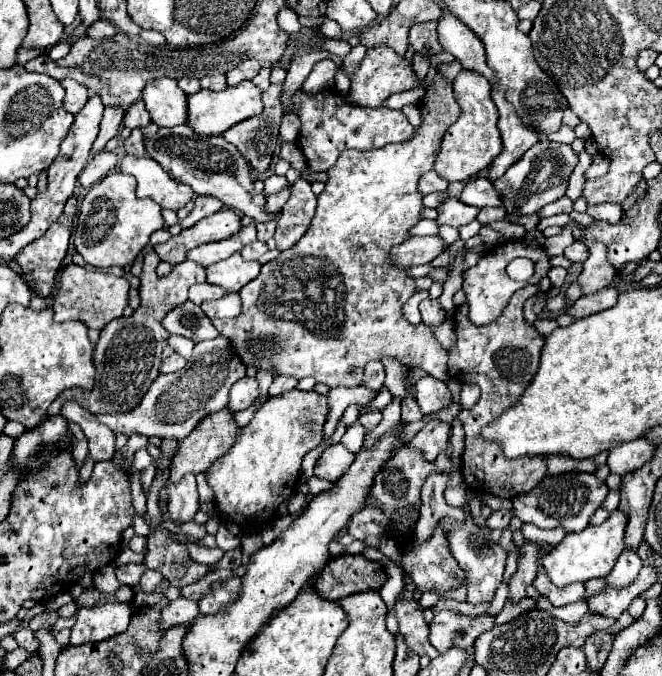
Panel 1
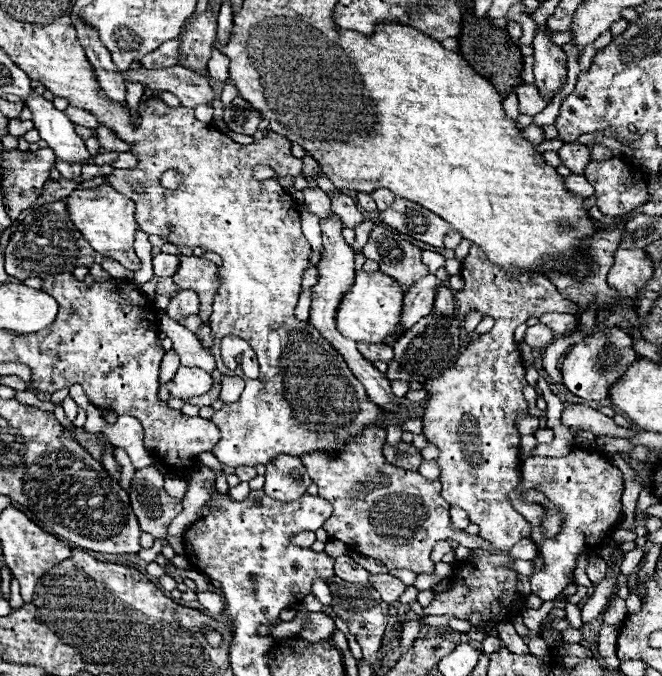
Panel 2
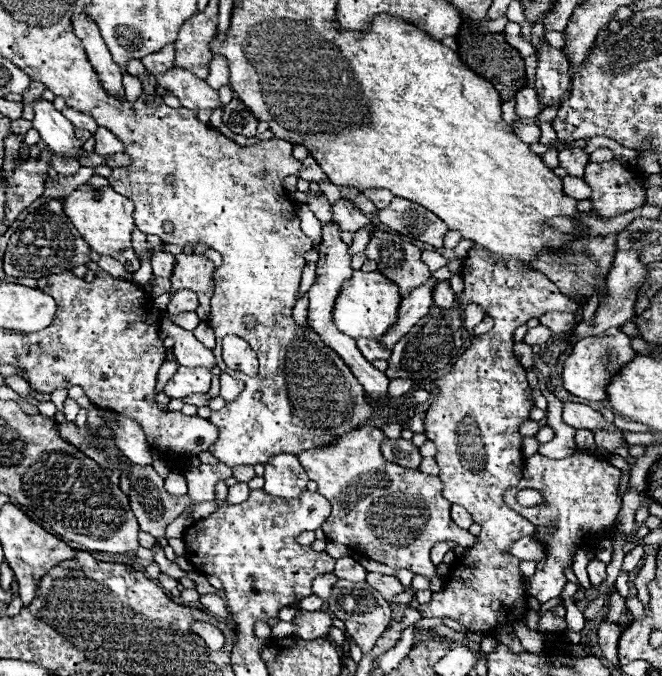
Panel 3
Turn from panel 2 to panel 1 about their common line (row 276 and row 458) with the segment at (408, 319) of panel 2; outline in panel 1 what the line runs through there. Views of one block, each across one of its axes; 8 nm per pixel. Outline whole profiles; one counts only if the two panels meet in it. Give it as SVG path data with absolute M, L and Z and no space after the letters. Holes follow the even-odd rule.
M432 420L410 440L410 446L418 448L428 462L434 462L438 454L448 448L448 440L450 440L450 424Z

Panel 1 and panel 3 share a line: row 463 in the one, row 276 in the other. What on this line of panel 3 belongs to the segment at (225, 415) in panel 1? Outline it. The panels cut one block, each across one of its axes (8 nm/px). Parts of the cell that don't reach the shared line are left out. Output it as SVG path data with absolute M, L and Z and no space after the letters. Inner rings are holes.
M178 254L176 268L172 278L174 292L176 290L194 290L200 298L200 306L196 310L202 322L210 318L210 298L214 290L214 264L202 254Z

